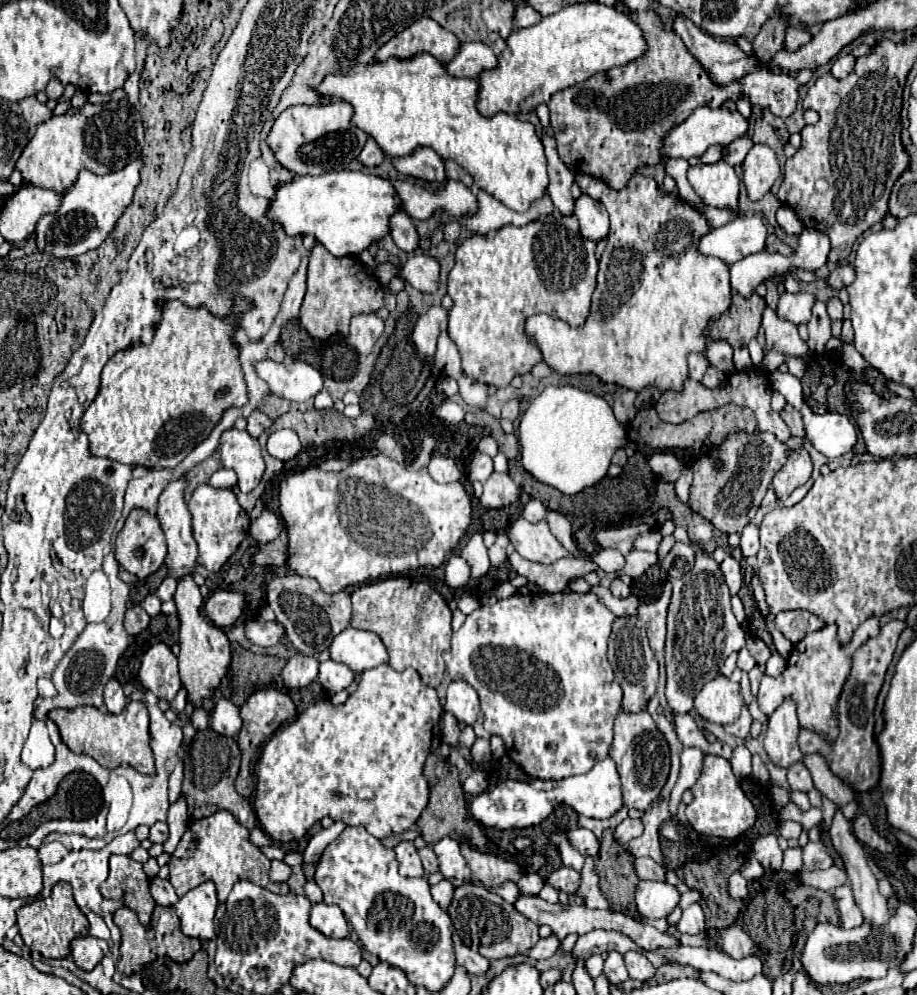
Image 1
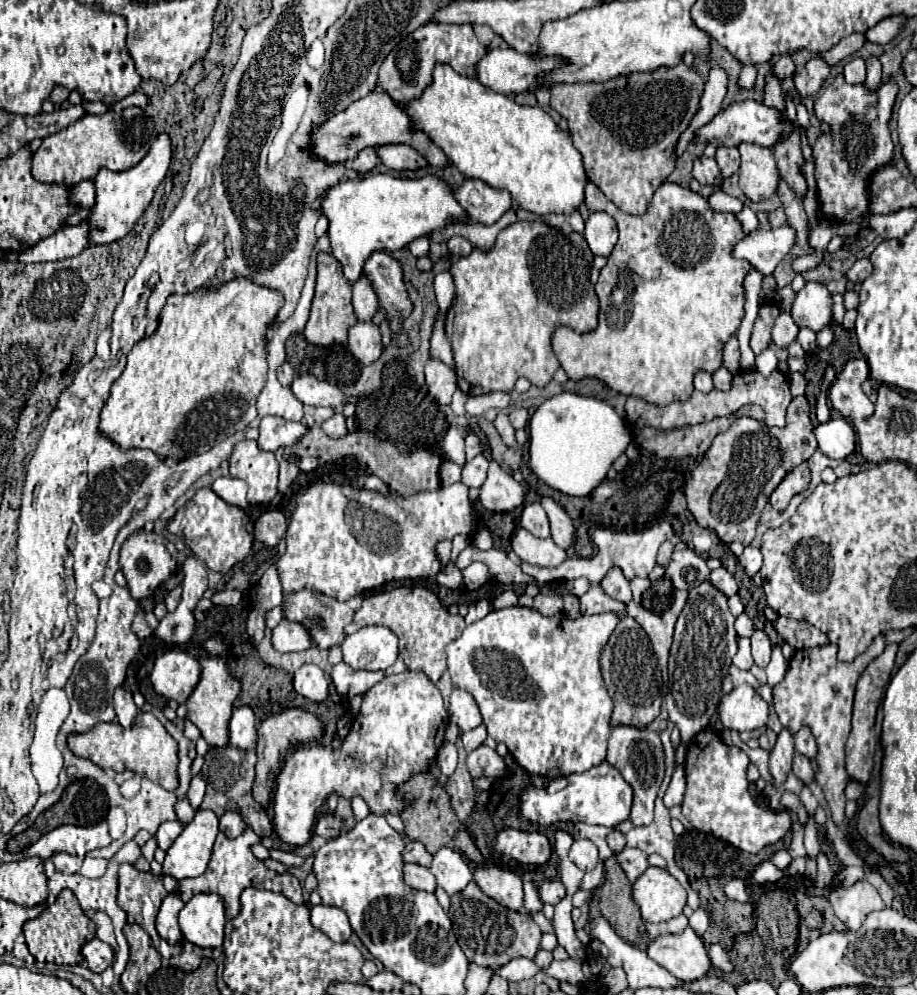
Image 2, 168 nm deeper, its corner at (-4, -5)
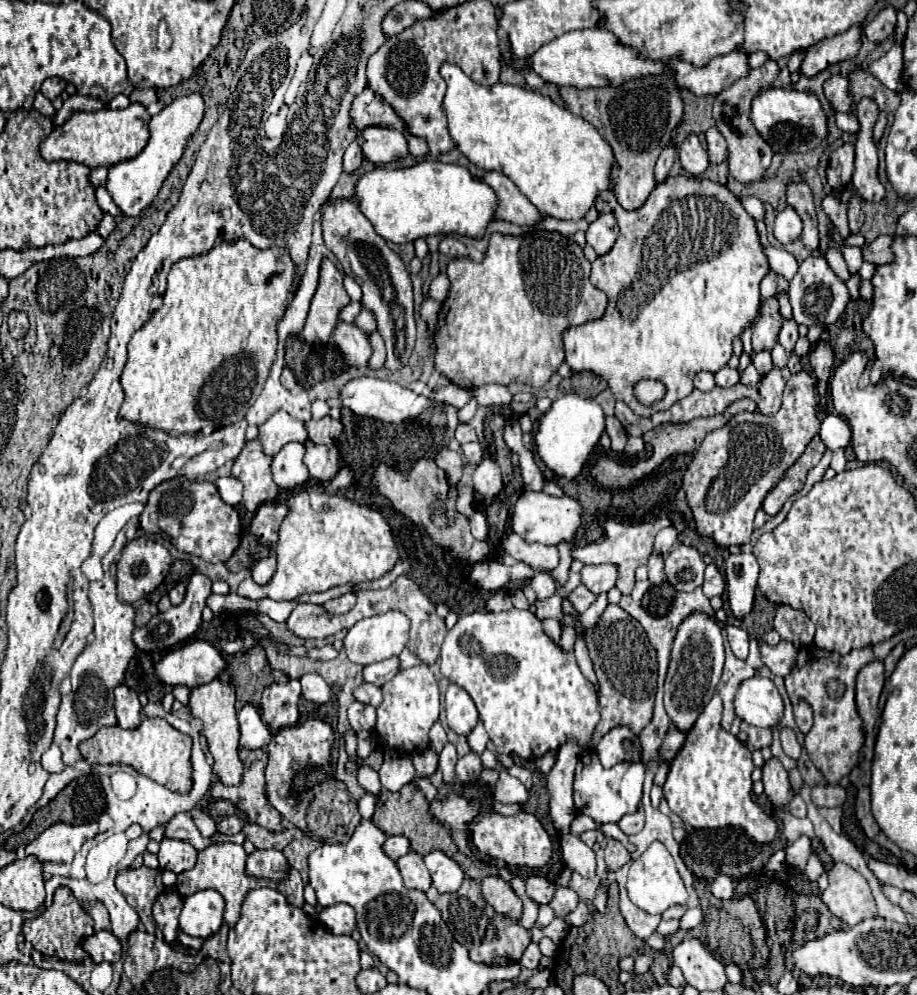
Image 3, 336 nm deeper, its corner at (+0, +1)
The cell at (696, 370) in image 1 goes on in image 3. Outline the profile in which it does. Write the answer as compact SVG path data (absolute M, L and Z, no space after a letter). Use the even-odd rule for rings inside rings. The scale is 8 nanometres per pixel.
M699 372L697 376L695 376L695 388L697 390L713 390L715 388L715 378L713 378L713 374L711 372Z

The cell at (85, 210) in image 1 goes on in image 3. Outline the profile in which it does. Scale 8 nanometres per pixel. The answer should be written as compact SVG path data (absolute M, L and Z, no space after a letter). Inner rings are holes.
M199 94L175 98L157 116L151 118L151 122L149 122L151 138L149 138L147 146L143 148L143 152L139 156L135 156L133 160L125 160L125 162L119 162L109 168L107 190L125 216L139 216L143 212L143 208L147 208L151 204L151 200L157 196L161 184L169 176L169 172L181 160L181 156L187 148L187 140L191 138L191 134L195 134L201 120L203 120L203 98Z

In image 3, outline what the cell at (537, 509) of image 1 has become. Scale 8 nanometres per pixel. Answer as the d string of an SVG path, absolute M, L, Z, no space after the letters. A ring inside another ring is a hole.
M523 492L513 508L511 528L527 542L539 542L545 546L557 546L561 542L573 542L581 528L581 504L571 496L549 496L545 492Z

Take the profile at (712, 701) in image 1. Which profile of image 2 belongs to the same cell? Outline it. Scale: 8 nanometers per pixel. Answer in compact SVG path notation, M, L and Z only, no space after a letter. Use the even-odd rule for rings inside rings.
M741 684L729 694L721 696L717 714L725 728L743 732L765 726L769 710L767 702L763 702L761 696L749 684Z

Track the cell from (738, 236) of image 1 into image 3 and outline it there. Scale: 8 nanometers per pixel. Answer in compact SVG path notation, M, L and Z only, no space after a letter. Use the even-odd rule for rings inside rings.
M787 206L783 212L777 214L773 234L781 244L789 244L789 242L797 240L801 236L801 230L803 230L803 222L791 206Z

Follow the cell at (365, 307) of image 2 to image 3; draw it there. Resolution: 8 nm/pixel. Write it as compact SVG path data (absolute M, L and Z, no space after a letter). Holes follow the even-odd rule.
M349 302L345 308L341 308L339 320L343 320L343 322L355 322L359 310L361 310L361 304L359 302Z

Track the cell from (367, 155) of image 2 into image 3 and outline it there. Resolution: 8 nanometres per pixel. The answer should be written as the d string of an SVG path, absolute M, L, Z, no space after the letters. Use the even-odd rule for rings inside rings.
M357 142L349 144L349 148L347 148L347 150L345 150L345 154L343 154L343 172L353 174L353 172L361 166L361 160L363 160L361 146L359 146Z

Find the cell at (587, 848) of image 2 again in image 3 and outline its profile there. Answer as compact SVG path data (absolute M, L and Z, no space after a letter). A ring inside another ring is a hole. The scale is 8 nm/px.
M567 834L561 838L561 854L563 854L563 862L567 868L571 868L573 872L581 874L583 878L593 878L595 876L595 852L581 842L577 836Z

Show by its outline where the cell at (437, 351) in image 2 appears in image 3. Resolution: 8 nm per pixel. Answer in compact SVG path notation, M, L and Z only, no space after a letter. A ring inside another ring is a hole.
M425 298L421 304L421 318L427 322L429 330L435 330L437 326L437 312L439 312L439 304L433 298Z

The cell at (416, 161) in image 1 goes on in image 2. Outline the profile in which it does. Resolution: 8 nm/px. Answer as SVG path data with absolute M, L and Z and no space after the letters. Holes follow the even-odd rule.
M389 144L381 146L377 150L381 162L391 168L391 170L417 170L417 168L427 168L427 160L407 144Z

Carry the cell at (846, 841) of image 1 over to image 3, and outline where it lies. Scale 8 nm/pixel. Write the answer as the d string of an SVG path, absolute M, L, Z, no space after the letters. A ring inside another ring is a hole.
M803 646L797 654L795 666L791 668L791 674L785 678L785 688L791 702L805 698L815 712L815 724L805 736L805 750L829 784L837 784L853 770L859 758L859 750L865 742L863 720L855 704L855 680L859 670L871 660L871 648L851 650L847 656L841 656L817 646Z

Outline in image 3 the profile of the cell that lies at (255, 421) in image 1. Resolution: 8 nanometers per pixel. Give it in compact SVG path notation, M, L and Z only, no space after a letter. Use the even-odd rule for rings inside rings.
M275 412L265 424L259 426L259 442L267 456L275 456L287 442L305 442L305 426L293 420L287 412Z

